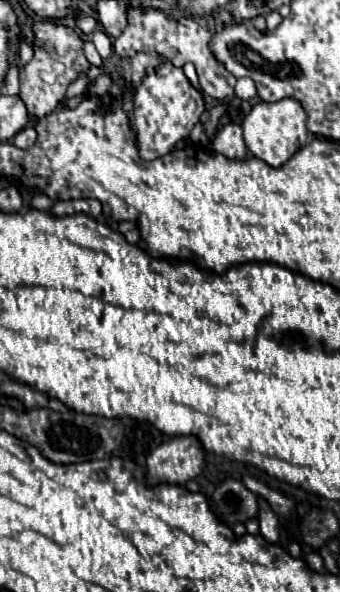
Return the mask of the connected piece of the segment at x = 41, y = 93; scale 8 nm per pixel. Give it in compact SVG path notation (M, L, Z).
M35 21L33 23L33 59L19 69L19 83L21 83L21 99L25 101L27 109L35 117L45 117L59 105L59 99L65 97L67 85L77 77L79 71L89 71L91 63L83 55L83 39L75 33L69 25L59 25L53 21Z

